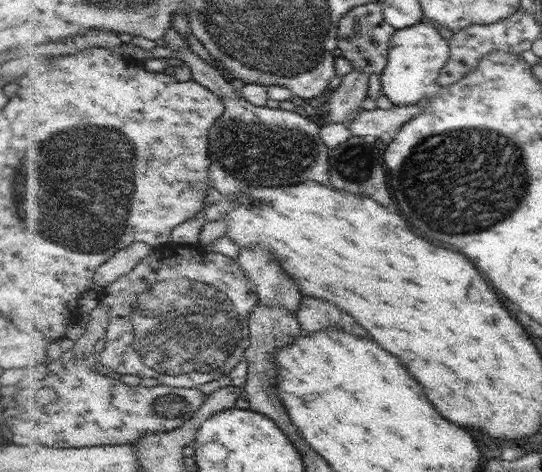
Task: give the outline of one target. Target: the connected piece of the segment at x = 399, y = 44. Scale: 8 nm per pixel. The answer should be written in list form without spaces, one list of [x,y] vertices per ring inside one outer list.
[[[437,24],[414,25],[397,29],[391,42],[389,65],[383,72],[384,92],[395,105],[417,105],[427,100],[428,86],[439,82],[441,72],[453,56],[451,42],[446,40]]]

